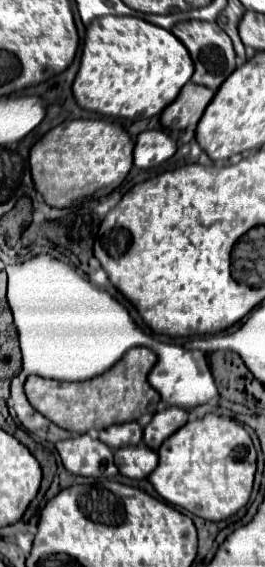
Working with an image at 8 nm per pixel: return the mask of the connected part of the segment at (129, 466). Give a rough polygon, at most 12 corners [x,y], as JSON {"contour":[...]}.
{"contour":[[146,445],[122,447],[114,463],[130,479],[146,479],[158,453]]}

